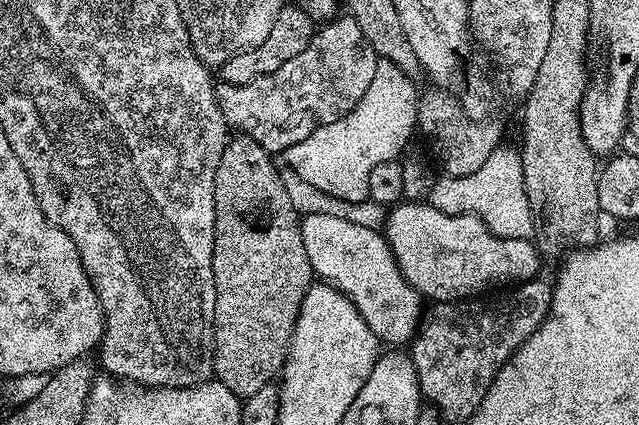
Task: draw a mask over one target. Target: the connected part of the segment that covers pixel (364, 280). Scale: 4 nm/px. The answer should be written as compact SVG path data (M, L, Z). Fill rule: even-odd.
M304 214L299 231L314 277L342 292L361 312L380 343L392 342L395 348L402 347L402 342L410 343L419 329L425 302L399 271L386 237L379 230L341 220L341 216Z

